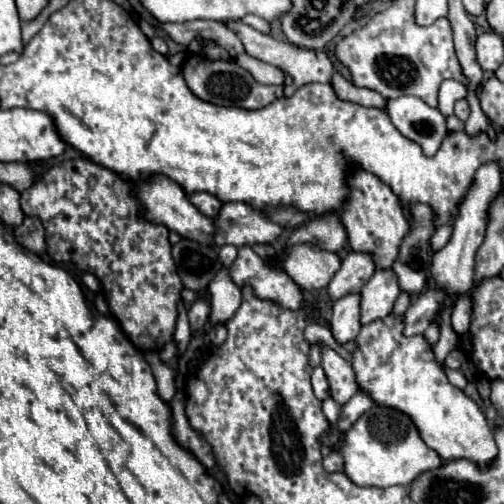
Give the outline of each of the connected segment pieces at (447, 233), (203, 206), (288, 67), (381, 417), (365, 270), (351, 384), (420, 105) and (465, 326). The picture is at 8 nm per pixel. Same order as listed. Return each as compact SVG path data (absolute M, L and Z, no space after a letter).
M442 224L442 226L438 226L436 232L434 232L434 236L432 236L432 250L434 250L434 252L442 250L442 248L448 244L450 236L452 236L452 224Z
M196 192L196 194L190 194L188 198L204 216L210 216L210 218L216 218L222 208L222 202L208 192Z
M228 20L226 26L230 30L236 32L236 36L242 40L244 48L246 48L246 54L262 60L262 62L268 62L272 66L278 66L282 72L290 74L293 78L293 83L289 86L284 86L283 95L286 97L292 96L292 94L304 84L312 84L312 82L330 82L332 74L334 74L334 66L330 64L328 56L324 52L316 52L316 50L304 50L304 48L296 48L292 44L286 44L286 42L280 42L272 36L266 36L246 24L242 24L240 20Z
M374 406L364 412L354 426L344 432L344 438L332 446L344 458L344 474L358 486L388 488L394 484L408 486L422 472L434 470L442 464L440 456L424 444L412 420L392 408Z
M348 250L348 254L342 260L340 270L334 274L328 286L330 298L338 300L348 292L360 292L374 272L376 272L376 266L374 266L372 254Z
M320 344L320 348L322 348L322 364L320 366L324 368L326 378L330 382L330 394L342 406L358 392L354 370L336 350L332 350L324 344Z
M400 96L386 106L392 124L402 136L422 146L426 156L438 152L442 140L448 136L446 118L438 108L430 108L416 96Z
M472 291L461 296L454 306L454 312L451 315L451 323L454 326L454 330L458 332L458 335L462 336L469 331L471 322Z

